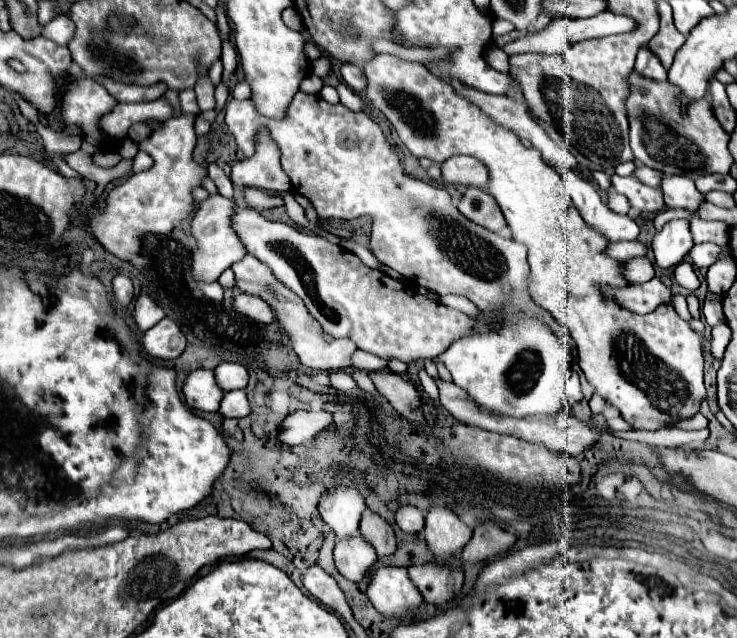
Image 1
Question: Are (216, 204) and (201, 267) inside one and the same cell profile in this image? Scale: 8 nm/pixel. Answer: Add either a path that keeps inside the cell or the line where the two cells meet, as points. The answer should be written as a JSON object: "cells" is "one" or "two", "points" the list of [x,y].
{"cells":"one","points":[[217,239]]}

